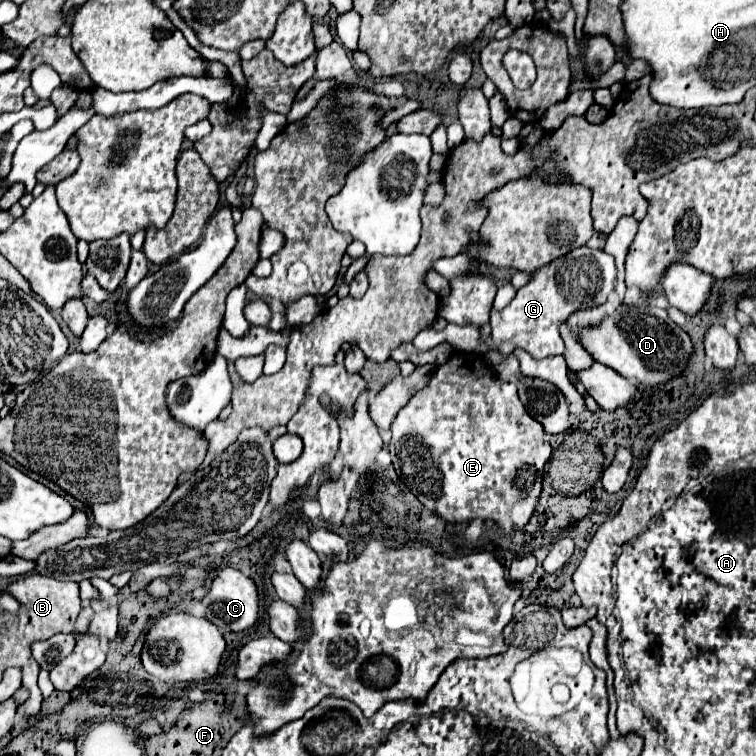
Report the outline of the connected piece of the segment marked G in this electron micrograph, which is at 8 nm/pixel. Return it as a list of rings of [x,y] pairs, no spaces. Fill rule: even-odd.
[[[589,246],[575,248],[541,270],[535,270],[531,280],[517,290],[515,298],[501,312],[491,314],[493,340],[511,342],[517,348],[527,350],[537,360],[563,354],[565,344],[559,334],[561,322],[567,322],[569,316],[579,310],[605,304],[607,296],[615,290],[615,282],[617,266],[611,254]]]

